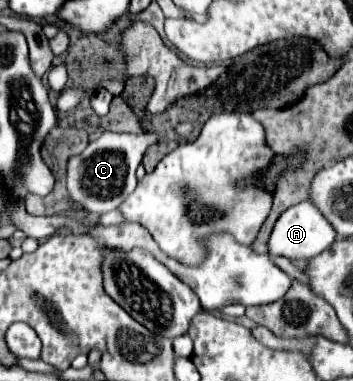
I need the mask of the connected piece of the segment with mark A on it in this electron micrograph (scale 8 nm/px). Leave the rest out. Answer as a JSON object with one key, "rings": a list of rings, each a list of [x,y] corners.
{"rings":[[[302,201],[298,205],[288,207],[274,223],[274,229],[268,239],[268,255],[270,257],[286,257],[290,261],[306,261],[320,251],[328,249],[332,241],[336,239],[336,231],[332,229],[330,223],[316,211],[316,207],[310,201]]]}

